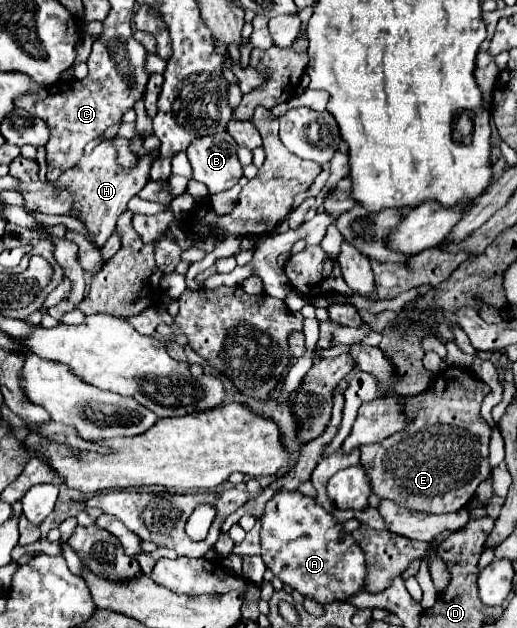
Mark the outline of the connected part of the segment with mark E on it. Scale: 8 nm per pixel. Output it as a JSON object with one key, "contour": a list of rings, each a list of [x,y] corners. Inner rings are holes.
{"contour":[[[447,368],[443,374],[437,376],[431,390],[419,394],[417,398],[411,398],[411,410],[415,410],[415,420],[411,420],[411,426],[407,426],[403,434],[393,434],[391,438],[385,438],[377,444],[365,444],[361,450],[361,464],[367,470],[373,494],[403,504],[407,508],[427,510],[431,514],[447,514],[461,510],[473,498],[477,486],[491,476],[491,428],[479,414],[481,402],[489,392],[491,388],[479,378],[473,378],[469,372],[461,368]]]}

